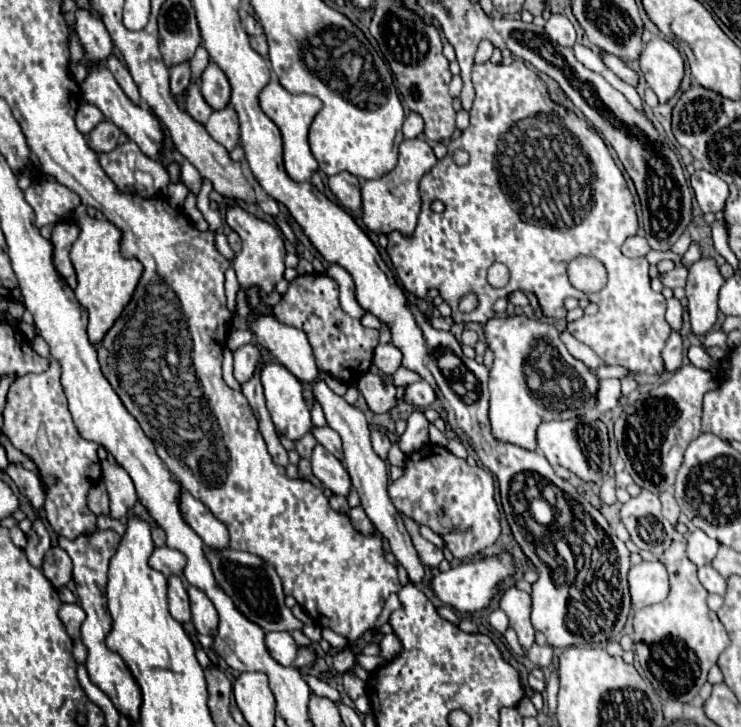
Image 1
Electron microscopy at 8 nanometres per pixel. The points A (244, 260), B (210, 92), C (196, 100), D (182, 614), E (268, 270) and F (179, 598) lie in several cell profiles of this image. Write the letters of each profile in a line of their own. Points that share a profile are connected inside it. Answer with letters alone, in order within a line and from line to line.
A E
B
C
D F

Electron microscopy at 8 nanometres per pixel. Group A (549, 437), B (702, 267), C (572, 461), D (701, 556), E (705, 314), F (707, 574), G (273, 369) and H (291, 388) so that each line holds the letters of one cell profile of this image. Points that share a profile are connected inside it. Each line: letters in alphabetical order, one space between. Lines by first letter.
A C
B E
D
F
G H

